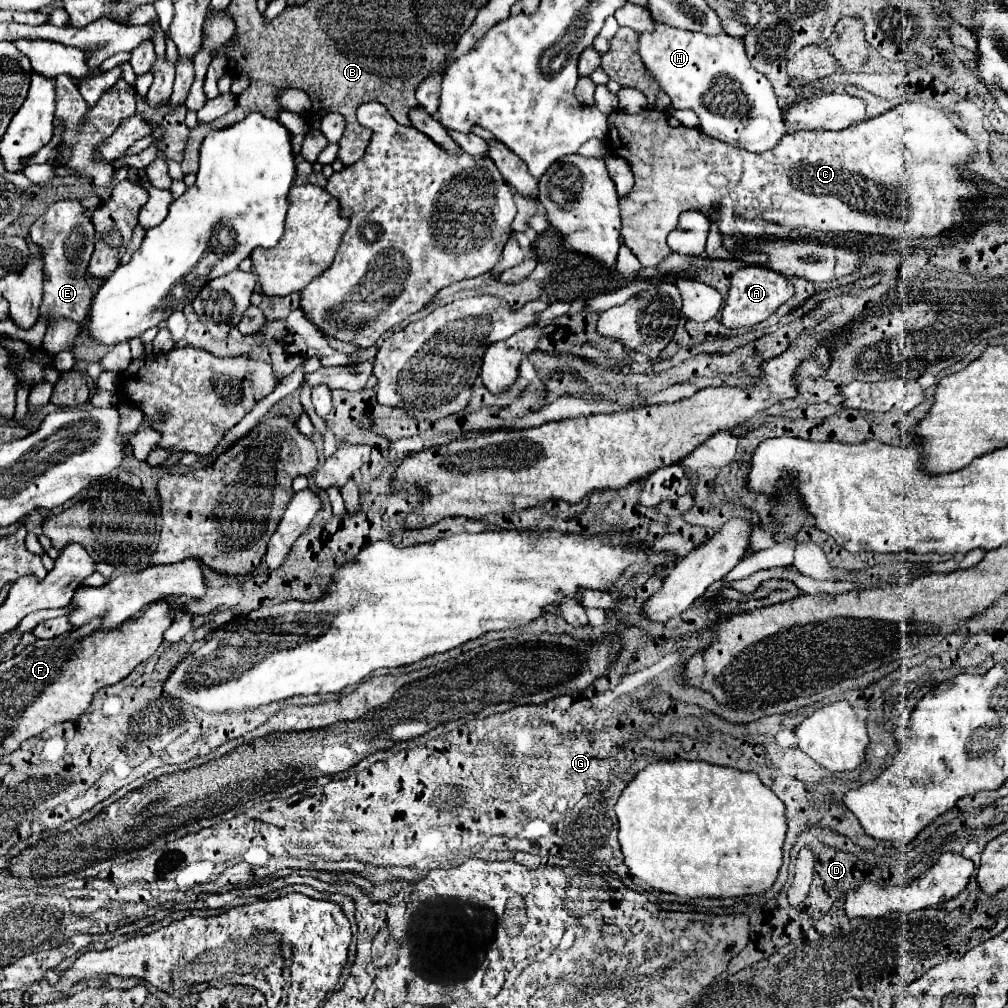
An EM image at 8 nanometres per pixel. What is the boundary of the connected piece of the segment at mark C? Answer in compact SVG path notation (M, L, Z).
M904 102L878 118L870 118L854 128L842 132L806 130L784 134L776 148L754 154L742 148L732 148L720 140L714 140L700 132L700 128L678 126L672 128L666 122L664 112L646 108L636 114L612 112L608 116L608 140L614 148L614 156L628 160L634 174L634 188L626 198L620 198L622 212L622 240L638 256L642 268L637 277L620 290L596 296L584 304L588 312L604 312L612 306L624 304L630 296L657 285L660 275L656 266L670 254L666 236L674 230L678 216L684 210L700 210L710 222L718 226L722 234L744 236L812 236L814 232L834 234L880 234L886 238L930 238L944 230L956 228L966 222L962 210L976 208L982 194L964 180L958 164L976 152L974 142L958 130L942 112L922 104Z

